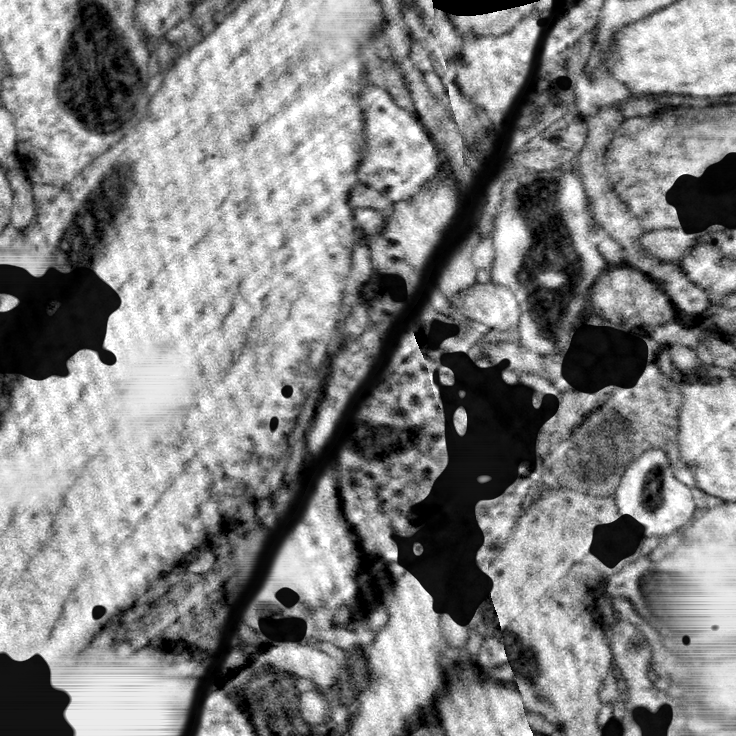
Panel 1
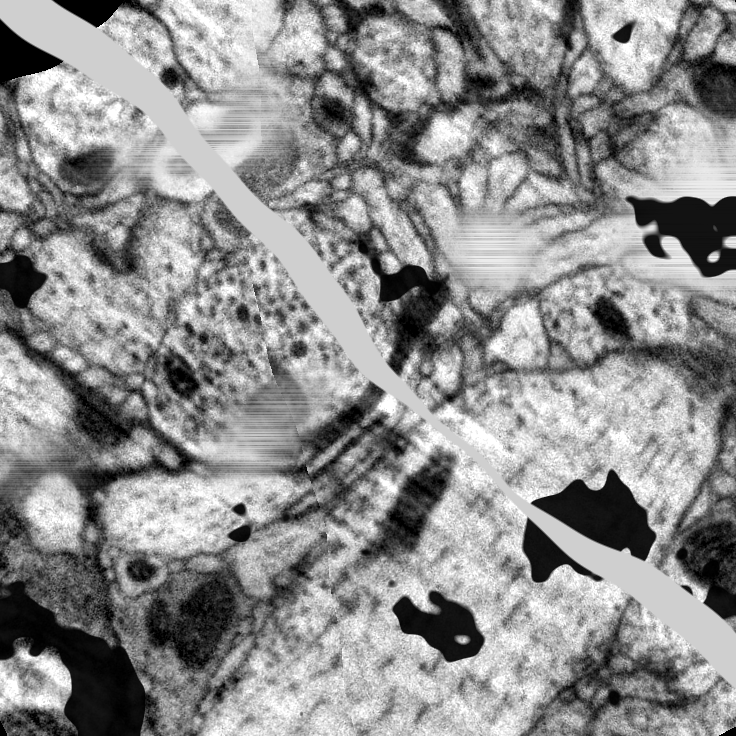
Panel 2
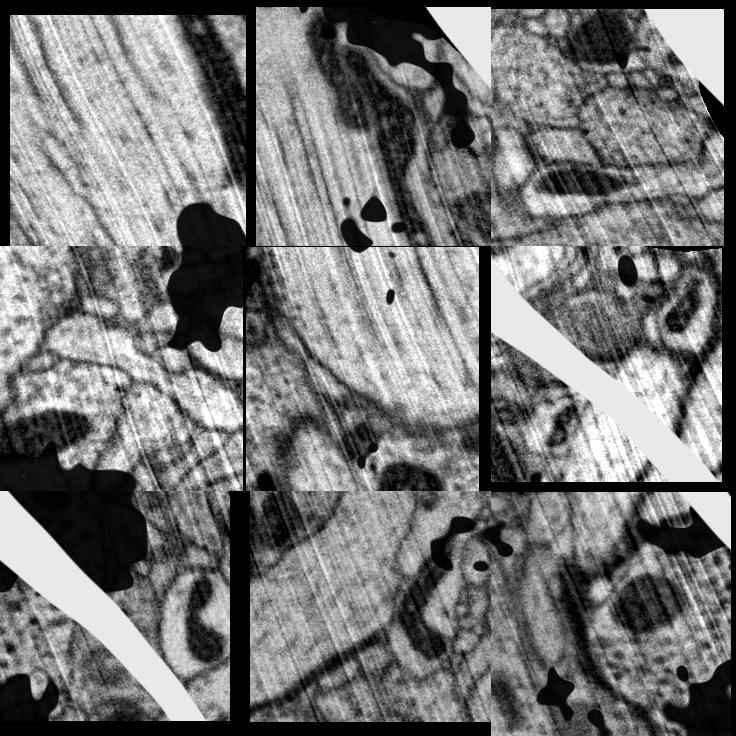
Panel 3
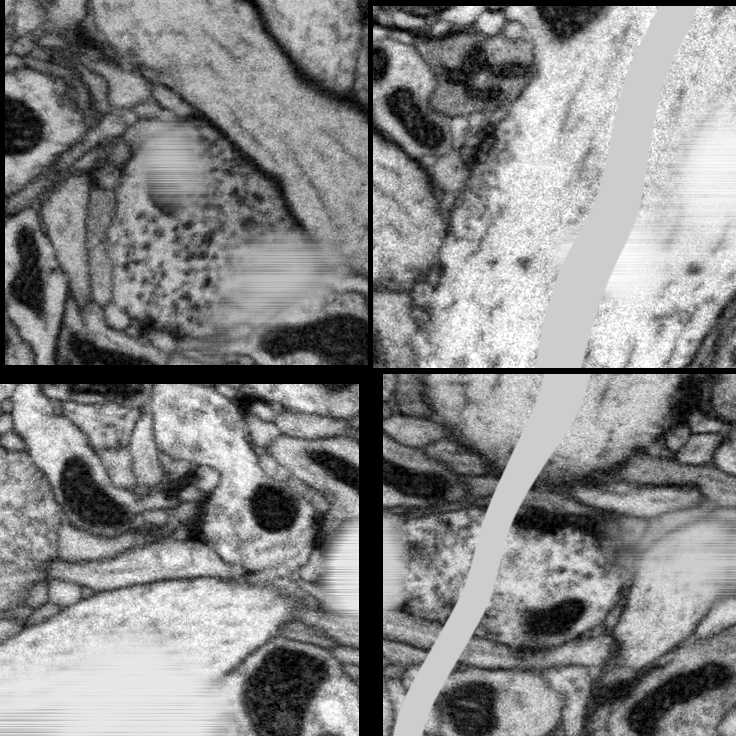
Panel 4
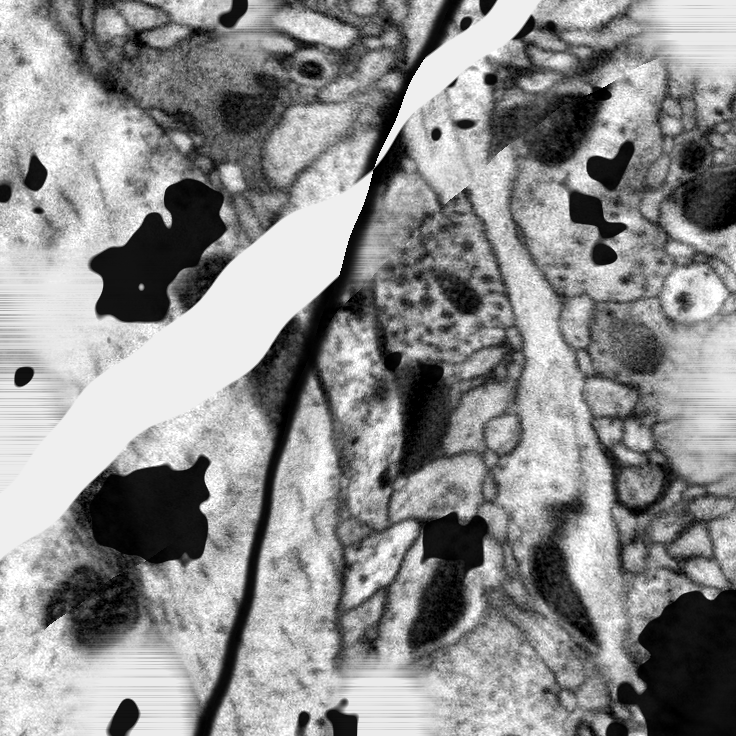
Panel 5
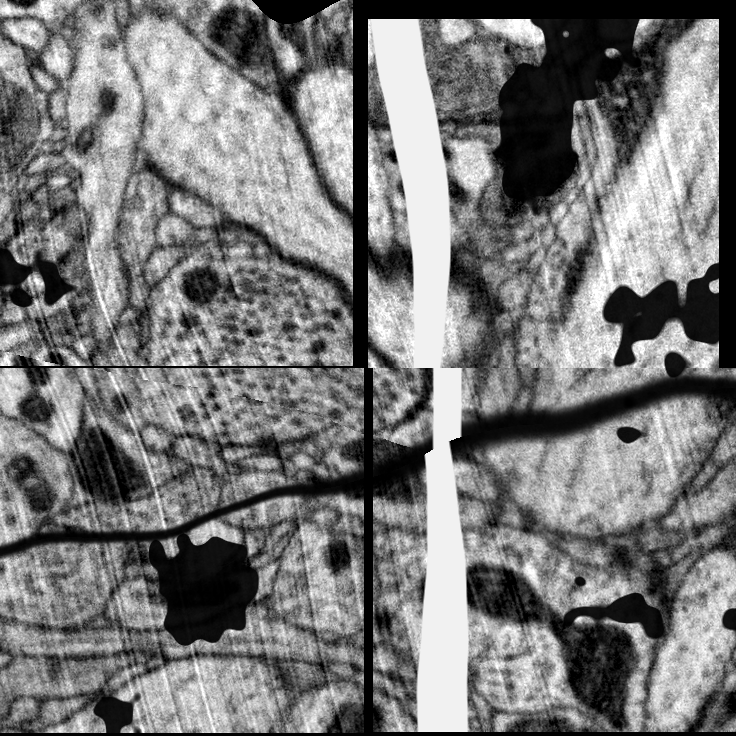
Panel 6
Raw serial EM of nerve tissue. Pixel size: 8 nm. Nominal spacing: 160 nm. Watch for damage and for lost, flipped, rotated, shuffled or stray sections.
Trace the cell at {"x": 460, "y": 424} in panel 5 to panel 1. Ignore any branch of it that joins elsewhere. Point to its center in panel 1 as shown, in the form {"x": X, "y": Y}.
{"x": 455, "y": 270}

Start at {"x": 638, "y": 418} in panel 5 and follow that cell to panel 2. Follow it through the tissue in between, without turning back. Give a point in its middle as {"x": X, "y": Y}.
{"x": 286, "y": 147}

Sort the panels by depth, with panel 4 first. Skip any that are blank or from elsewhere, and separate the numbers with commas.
4, 6, 3, 2, 1, 5

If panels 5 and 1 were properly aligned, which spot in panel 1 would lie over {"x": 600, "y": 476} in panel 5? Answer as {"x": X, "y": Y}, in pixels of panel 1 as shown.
{"x": 589, "y": 292}

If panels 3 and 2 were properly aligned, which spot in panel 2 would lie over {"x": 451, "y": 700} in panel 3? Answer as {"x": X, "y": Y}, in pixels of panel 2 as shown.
{"x": 59, "y": 246}

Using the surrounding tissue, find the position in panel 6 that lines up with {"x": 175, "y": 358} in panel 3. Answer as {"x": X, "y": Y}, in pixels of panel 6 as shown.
{"x": 306, "y": 540}

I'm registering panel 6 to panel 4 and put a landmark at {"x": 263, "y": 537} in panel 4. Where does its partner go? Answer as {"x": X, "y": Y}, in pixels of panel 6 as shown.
{"x": 324, "y": 580}

